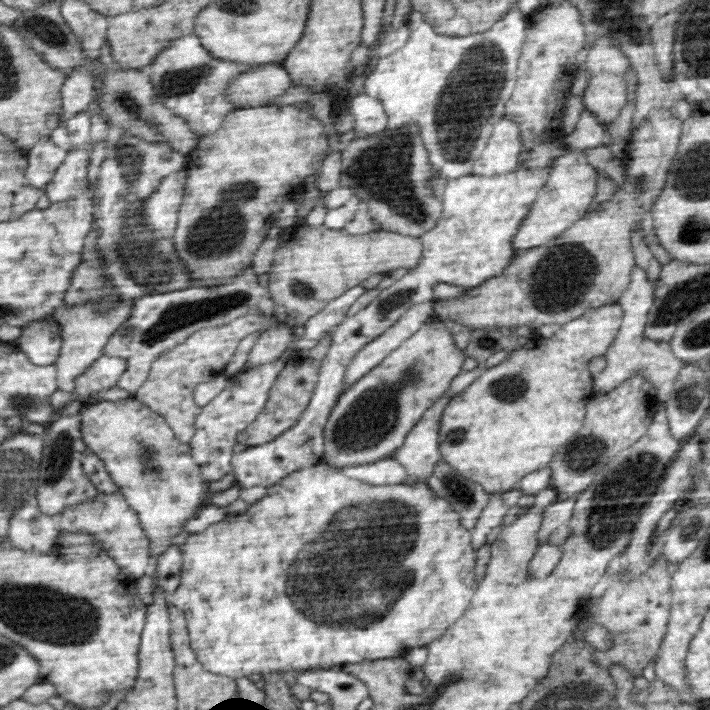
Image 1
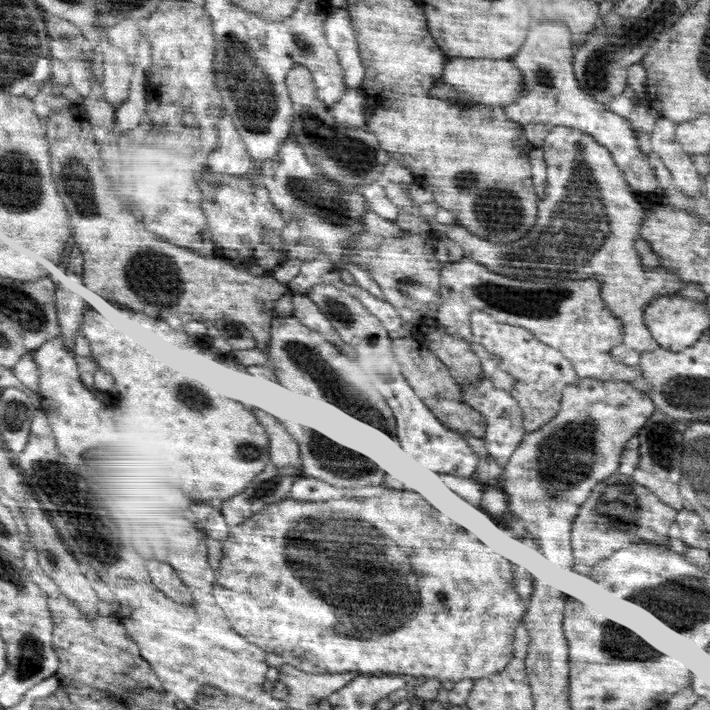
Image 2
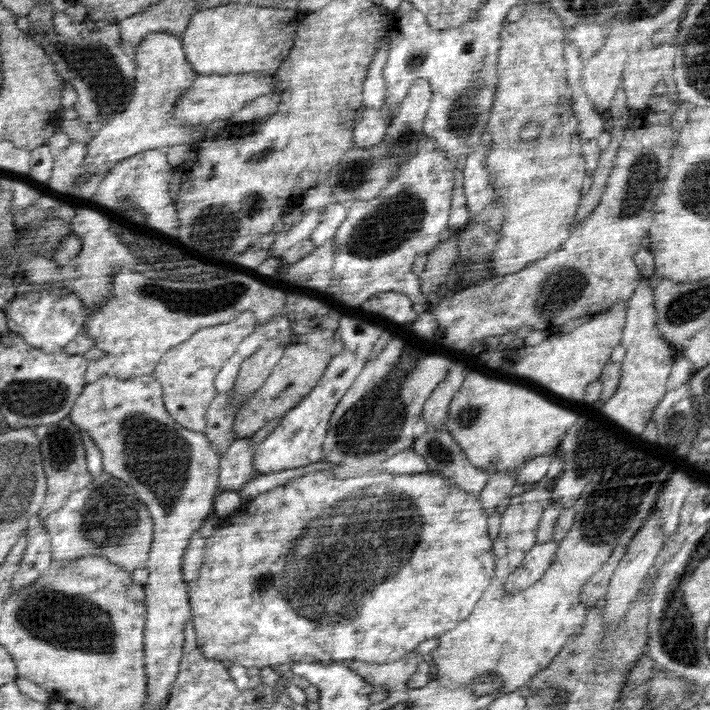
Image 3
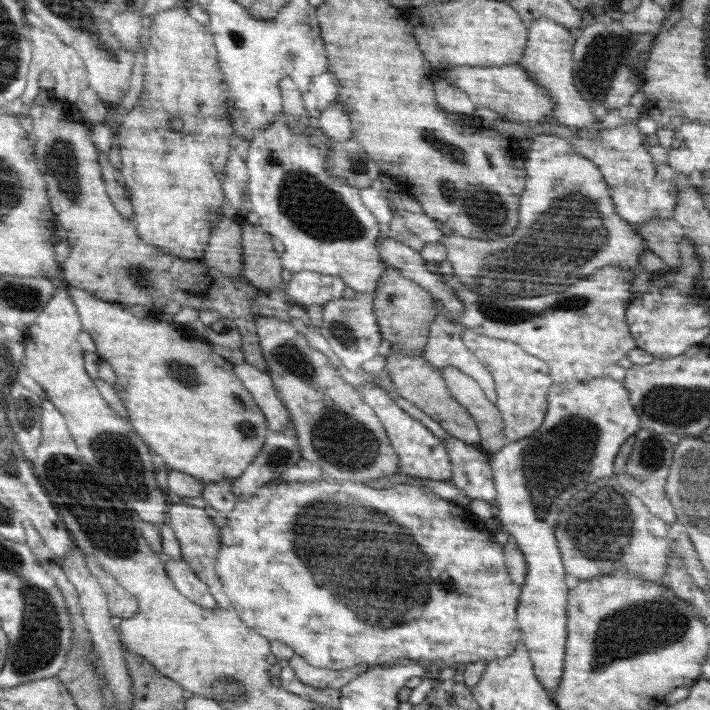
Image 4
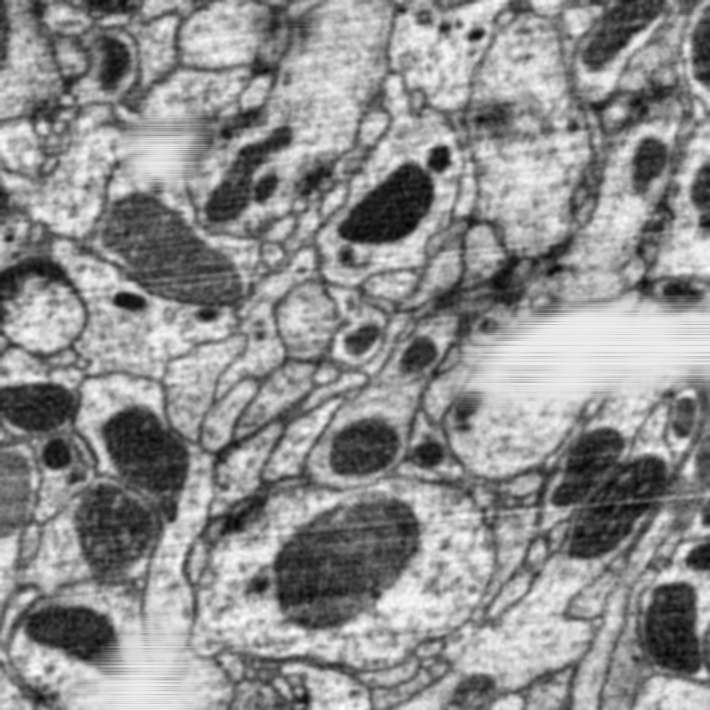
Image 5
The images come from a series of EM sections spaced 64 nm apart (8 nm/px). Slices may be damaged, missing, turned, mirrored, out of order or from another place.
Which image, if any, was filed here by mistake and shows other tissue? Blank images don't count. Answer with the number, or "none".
none

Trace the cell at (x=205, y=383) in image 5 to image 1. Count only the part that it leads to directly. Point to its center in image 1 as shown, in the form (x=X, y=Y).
(x=168, y=391)

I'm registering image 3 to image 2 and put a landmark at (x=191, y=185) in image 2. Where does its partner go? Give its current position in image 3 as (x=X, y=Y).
(x=523, y=198)

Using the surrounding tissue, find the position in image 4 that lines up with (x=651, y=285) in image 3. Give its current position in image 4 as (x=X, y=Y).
(x=54, y=276)

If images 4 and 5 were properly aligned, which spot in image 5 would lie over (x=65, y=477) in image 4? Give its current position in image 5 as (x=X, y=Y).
(x=644, y=477)

